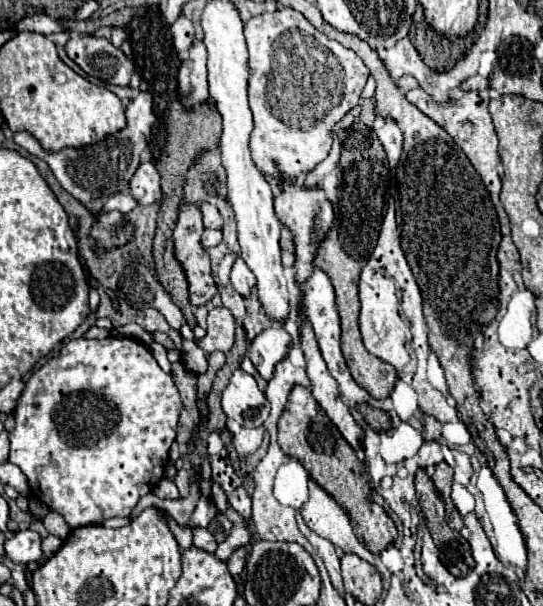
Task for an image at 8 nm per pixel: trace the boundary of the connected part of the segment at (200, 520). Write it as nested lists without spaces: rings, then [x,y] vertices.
[[[203,497],[199,499],[191,519],[189,519],[189,527],[207,527],[209,521],[217,515],[217,507],[215,505],[209,505]]]

